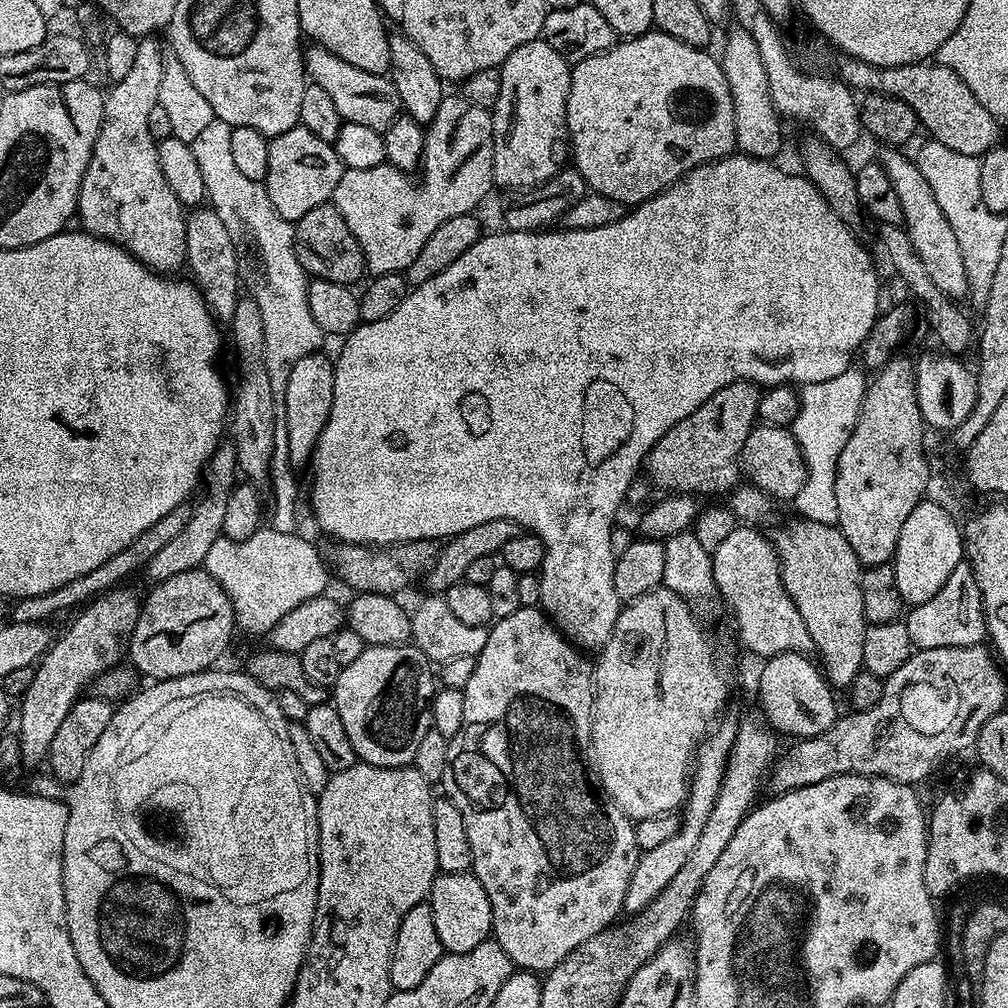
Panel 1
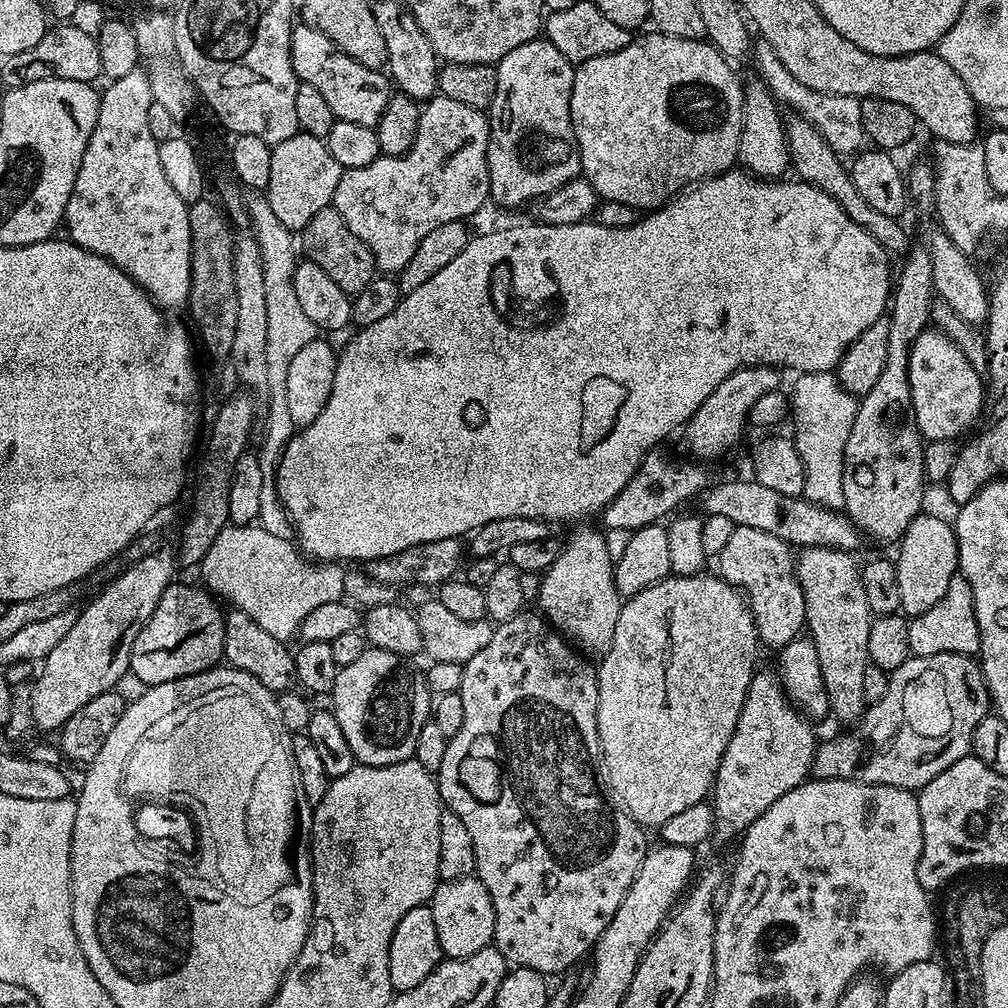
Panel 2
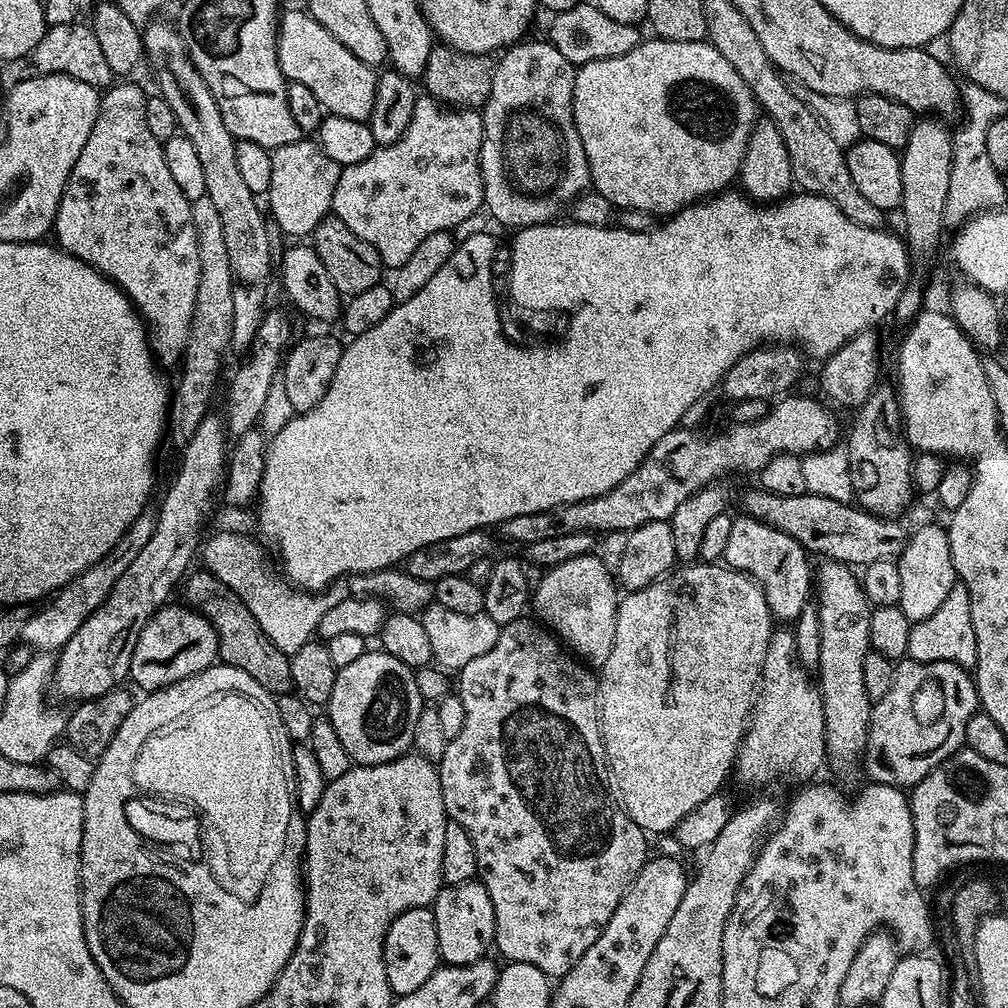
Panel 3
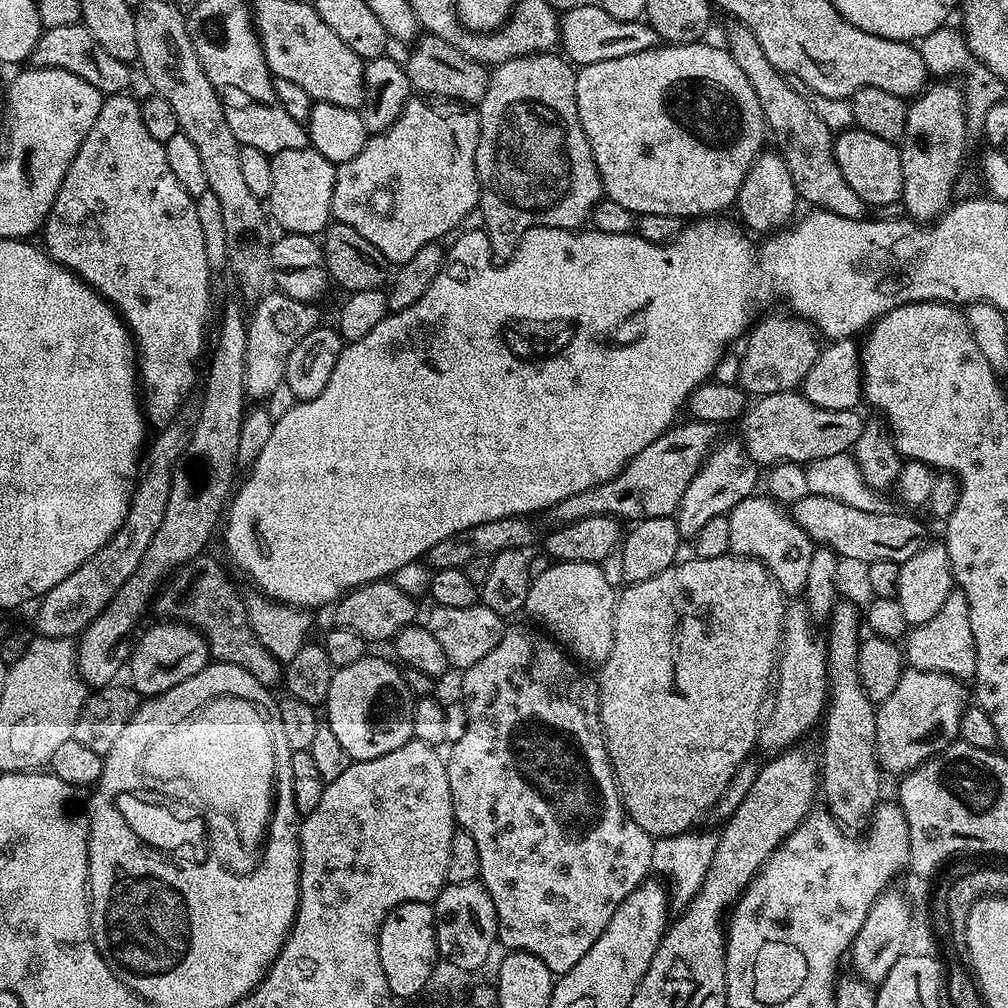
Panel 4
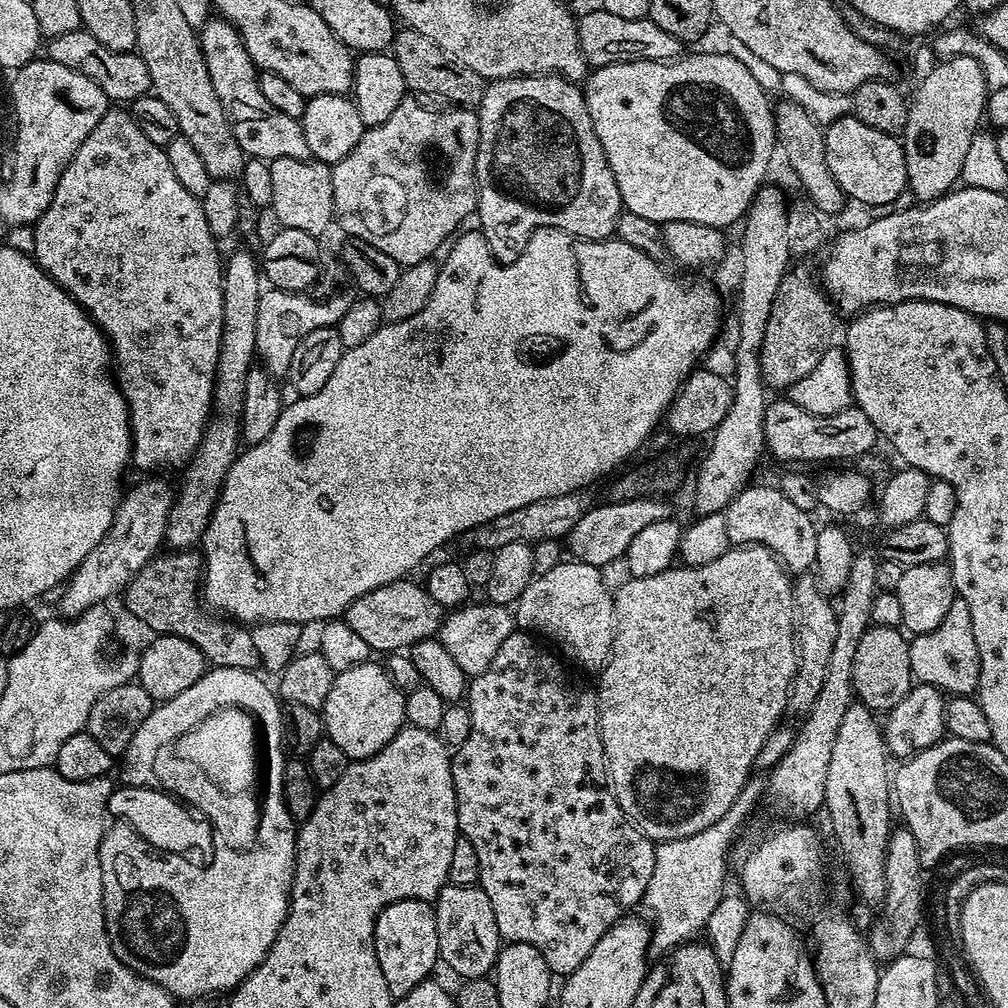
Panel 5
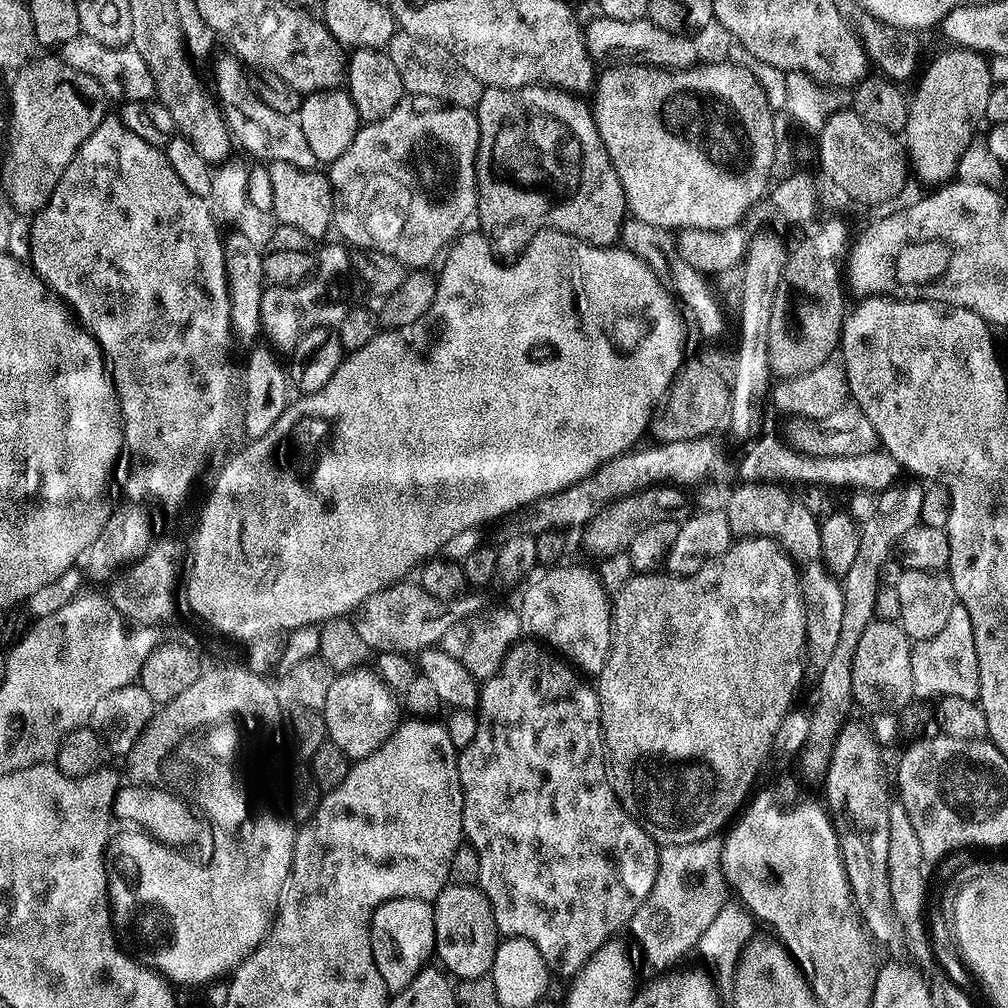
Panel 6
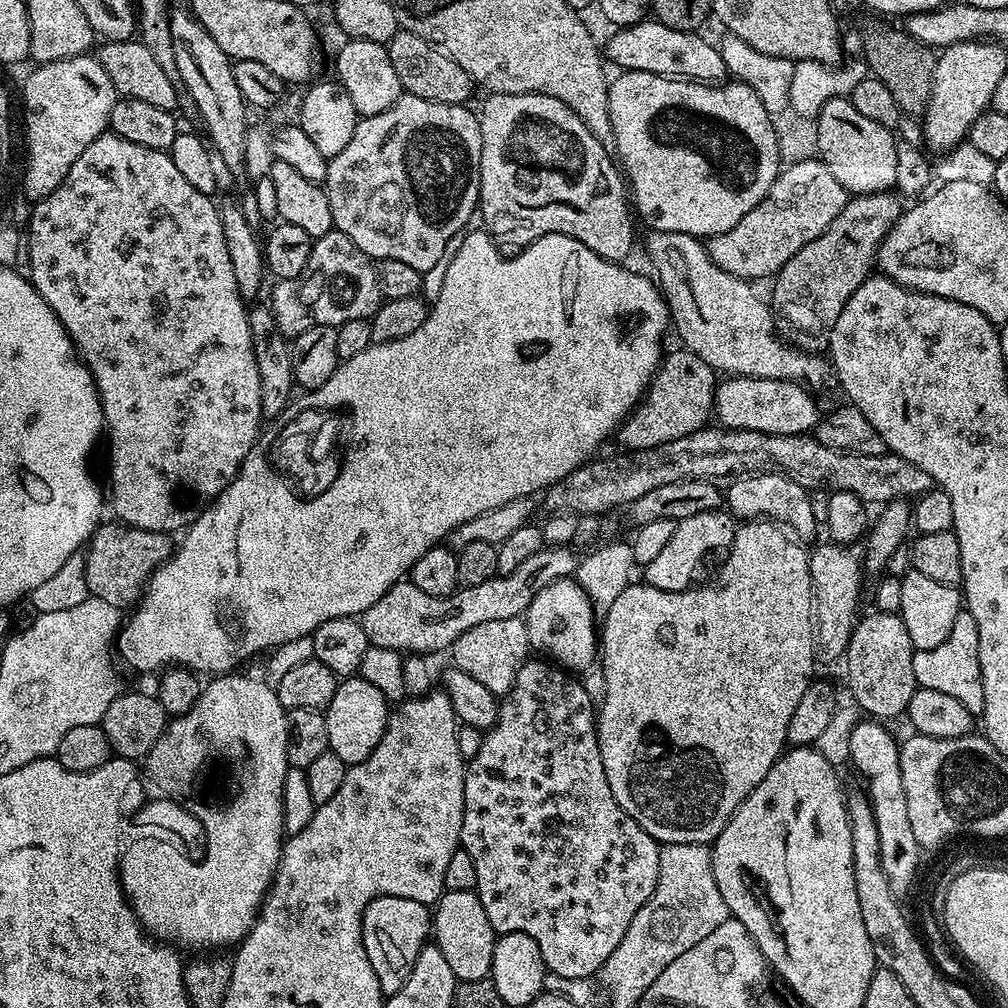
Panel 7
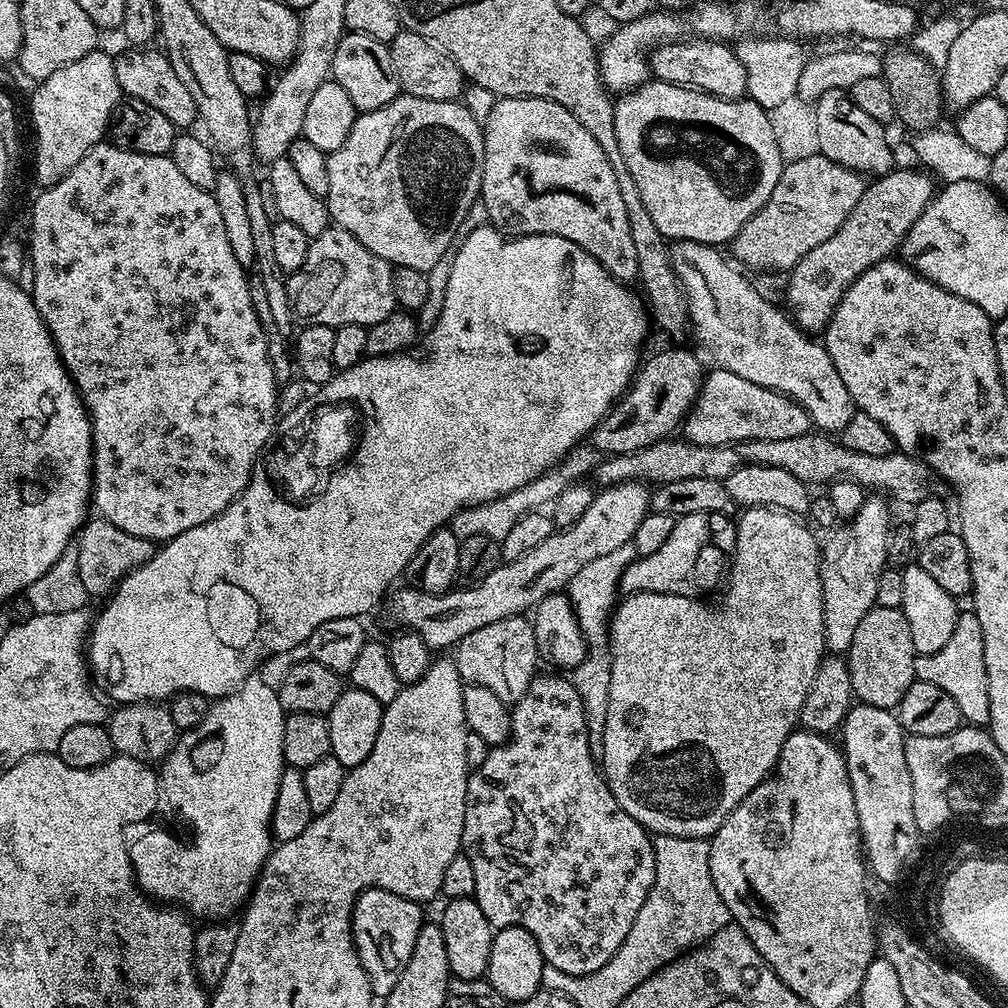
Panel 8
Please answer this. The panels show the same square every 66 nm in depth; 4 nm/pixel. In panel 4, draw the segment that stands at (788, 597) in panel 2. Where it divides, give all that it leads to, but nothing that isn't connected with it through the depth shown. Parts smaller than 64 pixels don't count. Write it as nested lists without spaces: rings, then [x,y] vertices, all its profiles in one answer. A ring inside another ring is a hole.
[[[753,494],[738,502],[726,519],[730,522],[731,551],[738,556],[759,560],[785,594],[792,598],[799,597],[806,586],[814,549],[806,530],[802,530],[802,526],[798,526],[798,522],[794,522],[781,505],[764,494]]]

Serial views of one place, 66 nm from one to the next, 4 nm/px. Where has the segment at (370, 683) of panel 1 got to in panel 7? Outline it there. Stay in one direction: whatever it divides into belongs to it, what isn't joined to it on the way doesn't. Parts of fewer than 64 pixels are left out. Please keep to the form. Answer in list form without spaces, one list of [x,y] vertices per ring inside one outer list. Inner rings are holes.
[[[357,674],[337,683],[334,698],[330,698],[323,714],[328,731],[328,751],[338,754],[344,764],[351,766],[365,760],[374,746],[378,746],[388,725],[390,701],[384,697],[382,690],[370,686],[370,682]]]

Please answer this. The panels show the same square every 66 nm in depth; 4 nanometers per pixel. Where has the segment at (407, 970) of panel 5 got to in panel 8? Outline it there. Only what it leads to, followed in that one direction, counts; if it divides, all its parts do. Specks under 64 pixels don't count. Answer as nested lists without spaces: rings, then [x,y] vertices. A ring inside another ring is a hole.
[[[367,888],[357,898],[352,911],[352,941],[362,970],[366,970],[373,997],[386,998],[390,990],[398,986],[398,978],[402,978],[410,954],[414,954],[418,930],[426,923],[426,916],[420,908],[423,907],[417,901],[390,894],[390,890],[381,888]]]

